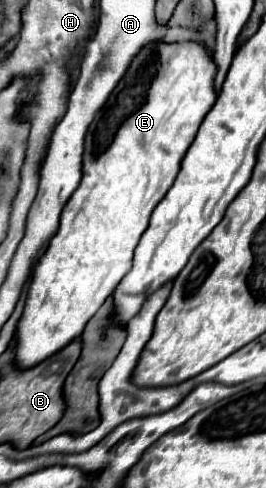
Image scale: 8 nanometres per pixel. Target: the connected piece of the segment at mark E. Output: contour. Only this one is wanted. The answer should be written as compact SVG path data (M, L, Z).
M194 40L152 42L138 52L102 110L94 116L84 140L82 182L64 206L58 232L34 268L24 312L16 324L16 340L20 340L16 360L20 360L20 368L32 368L32 364L40 364L40 360L60 352L68 340L76 340L76 336L84 332L84 324L88 324L100 310L100 304L104 304L132 268L134 248L148 228L152 210L174 184L188 146L216 104L214 78L216 62L208 46Z

